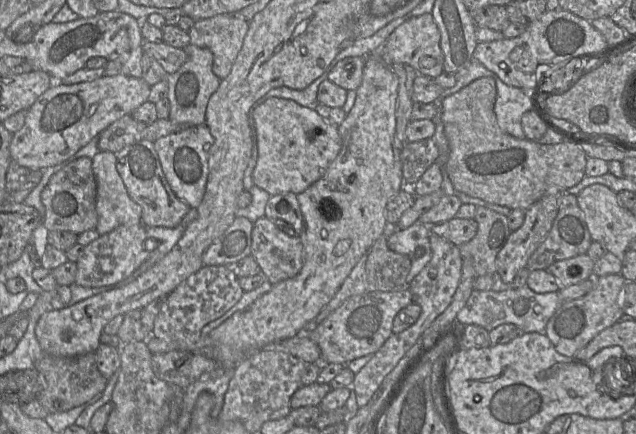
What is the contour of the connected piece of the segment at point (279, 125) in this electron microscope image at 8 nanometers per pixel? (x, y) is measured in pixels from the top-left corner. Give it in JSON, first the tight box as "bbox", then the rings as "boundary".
{"bbox":[252,97,342,195],"boundary":[[[271,97],[252,112],[256,128],[258,159],[253,182],[272,195],[299,194],[319,180],[342,147],[338,127],[326,122],[314,109],[289,99]]]}

